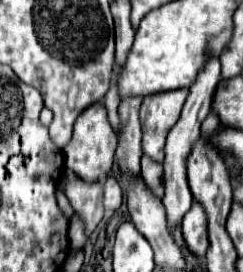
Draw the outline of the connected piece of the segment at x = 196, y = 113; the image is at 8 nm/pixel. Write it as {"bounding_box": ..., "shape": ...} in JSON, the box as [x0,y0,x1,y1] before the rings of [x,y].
{"bounding_box":[163,57,221,233],"shape":[[[209,57],[207,63],[205,63],[205,67],[203,67],[203,71],[199,71],[195,83],[189,87],[189,95],[183,106],[181,119],[177,121],[177,125],[167,135],[165,161],[163,161],[163,169],[165,169],[165,197],[163,197],[163,207],[167,211],[169,233],[173,233],[173,229],[181,225],[183,215],[193,205],[193,195],[191,195],[189,185],[187,185],[187,179],[185,179],[185,155],[189,155],[189,147],[193,147],[193,139],[197,139],[197,131],[201,131],[201,121],[211,111],[215,89],[217,89],[217,83],[219,83],[219,73],[221,73],[219,57]]]}

